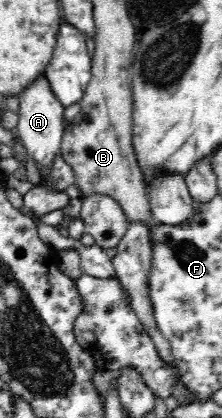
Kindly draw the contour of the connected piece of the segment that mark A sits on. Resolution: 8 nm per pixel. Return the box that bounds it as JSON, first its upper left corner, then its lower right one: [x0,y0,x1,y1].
[17,75,66,193]

